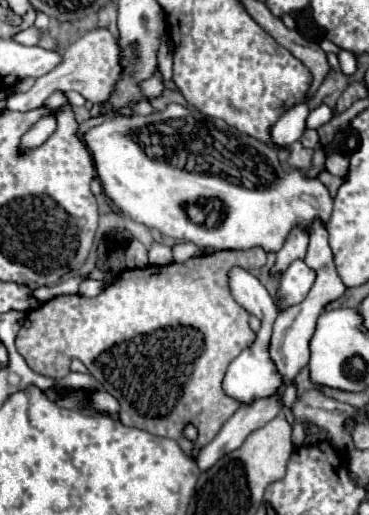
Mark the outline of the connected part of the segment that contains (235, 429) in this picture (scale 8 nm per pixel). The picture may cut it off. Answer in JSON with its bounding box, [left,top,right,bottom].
[195,398,281,472]

